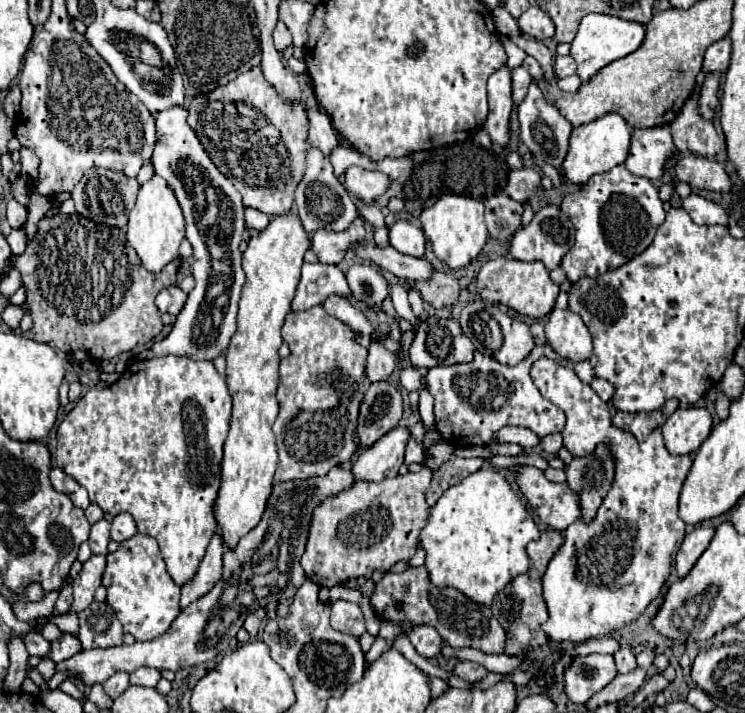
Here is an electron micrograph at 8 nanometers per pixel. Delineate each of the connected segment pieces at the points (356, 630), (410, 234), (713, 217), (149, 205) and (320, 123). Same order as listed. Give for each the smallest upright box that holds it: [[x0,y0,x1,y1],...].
[[331,600,365,638],[389,220,425,258],[679,194,727,226],[127,176,185,274],[307,106,339,156]]

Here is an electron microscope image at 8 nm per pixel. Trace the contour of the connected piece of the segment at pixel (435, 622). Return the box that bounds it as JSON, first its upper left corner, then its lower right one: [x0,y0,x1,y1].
[371,566,505,654]

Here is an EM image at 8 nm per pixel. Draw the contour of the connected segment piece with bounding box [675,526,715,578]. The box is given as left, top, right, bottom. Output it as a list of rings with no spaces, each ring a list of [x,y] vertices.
[[[697,526],[691,534],[685,536],[685,540],[683,540],[681,546],[679,546],[677,558],[675,558],[675,568],[677,568],[679,578],[685,578],[685,576],[691,572],[691,568],[695,566],[695,562],[697,562],[697,560],[701,558],[701,554],[707,550],[713,534],[715,534],[715,528]]]

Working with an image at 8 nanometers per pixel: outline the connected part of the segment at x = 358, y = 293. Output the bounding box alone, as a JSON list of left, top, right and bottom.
[345,266,389,310]

